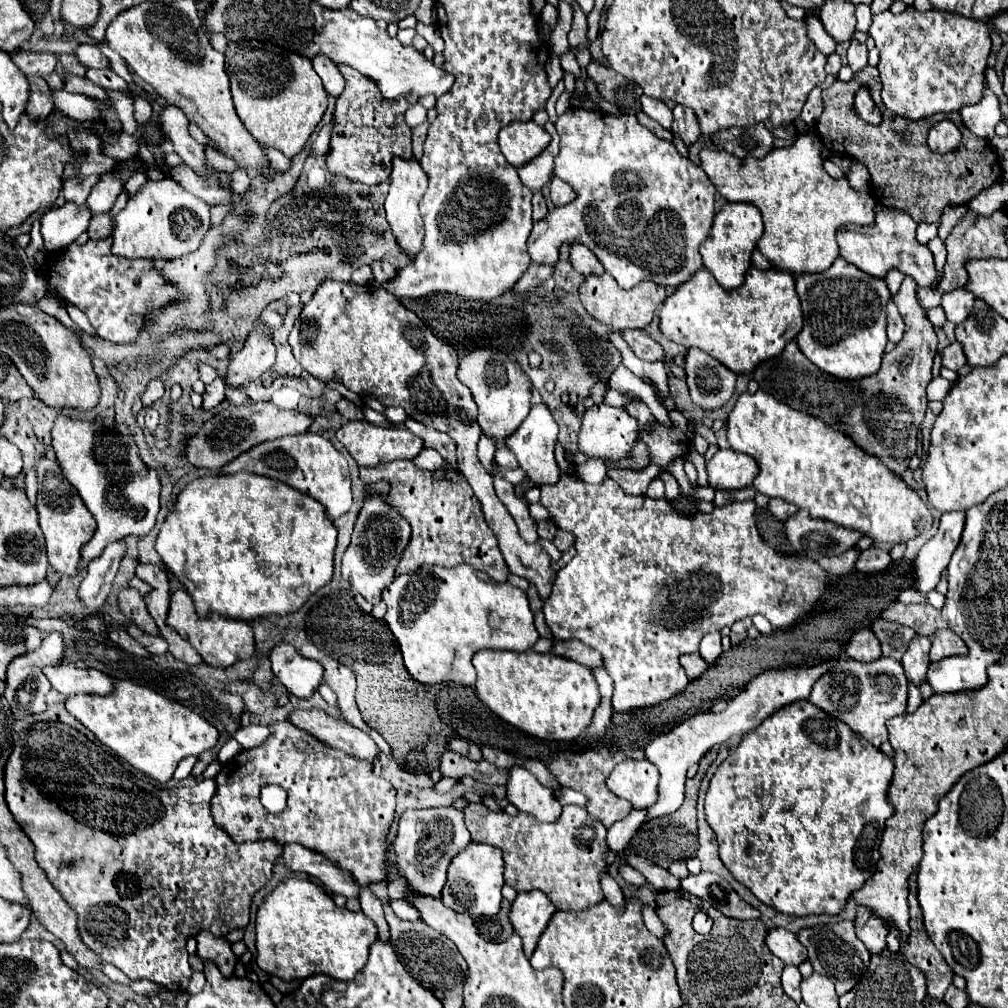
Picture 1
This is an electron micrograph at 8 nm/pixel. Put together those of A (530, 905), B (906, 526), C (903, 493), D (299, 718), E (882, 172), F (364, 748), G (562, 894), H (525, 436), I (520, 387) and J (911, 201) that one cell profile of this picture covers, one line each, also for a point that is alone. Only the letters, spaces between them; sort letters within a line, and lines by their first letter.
A
B C
D F
E J
G
H
I

